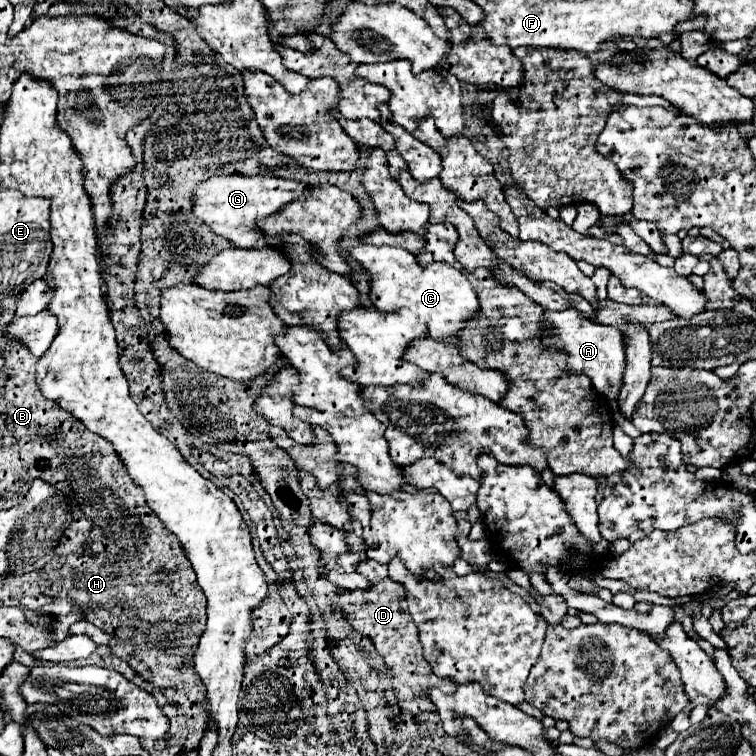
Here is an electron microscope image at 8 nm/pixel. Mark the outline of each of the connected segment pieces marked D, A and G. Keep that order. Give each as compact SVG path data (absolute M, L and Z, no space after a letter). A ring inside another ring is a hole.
M364 560L358 562L356 568L362 576L368 578L370 586L368 590L344 590L338 592L338 610L344 614L348 624L362 636L368 636L374 642L374 648L382 656L386 668L390 670L392 676L392 690L396 694L398 706L402 710L408 710L412 714L420 712L436 712L436 706L432 700L414 700L414 694L428 694L430 688L440 688L454 692L456 684L448 678L438 678L432 670L430 664L422 658L422 646L418 642L418 630L410 618L408 606L404 602L404 586L396 584L388 578L388 568L374 562L374 560Z
M566 308L562 312L546 312L542 316L542 344L546 348L558 348L568 354L566 370L570 372L586 372L592 380L594 390L606 398L616 400L618 388L622 386L622 370L626 366L622 332L616 326L596 324L584 318L576 308Z
M230 174L230 176L210 176L208 180L200 182L194 190L191 206L195 213L212 232L226 238L236 248L254 248L260 246L258 234L254 234L254 226L258 220L274 214L286 202L300 198L306 192L306 184L298 180L274 178L274 176L244 176L244 174Z

